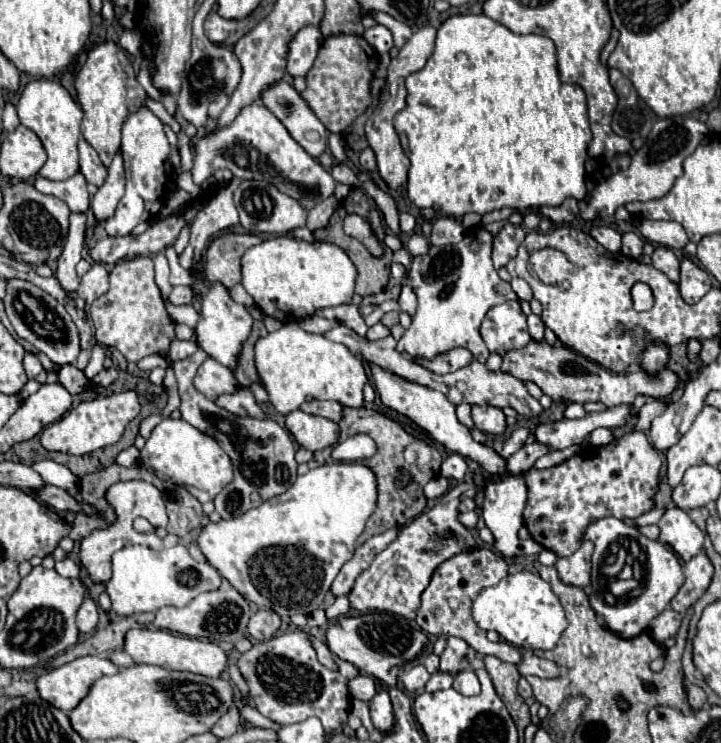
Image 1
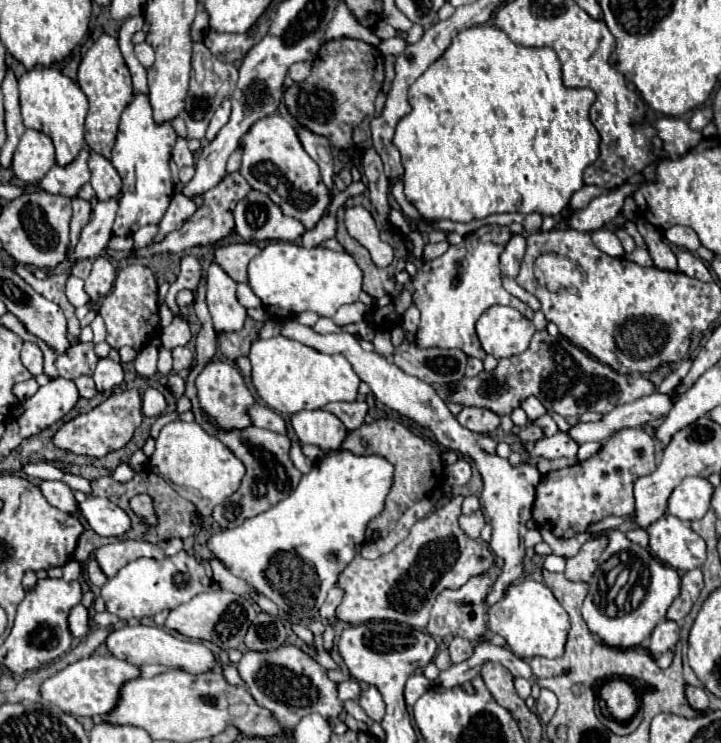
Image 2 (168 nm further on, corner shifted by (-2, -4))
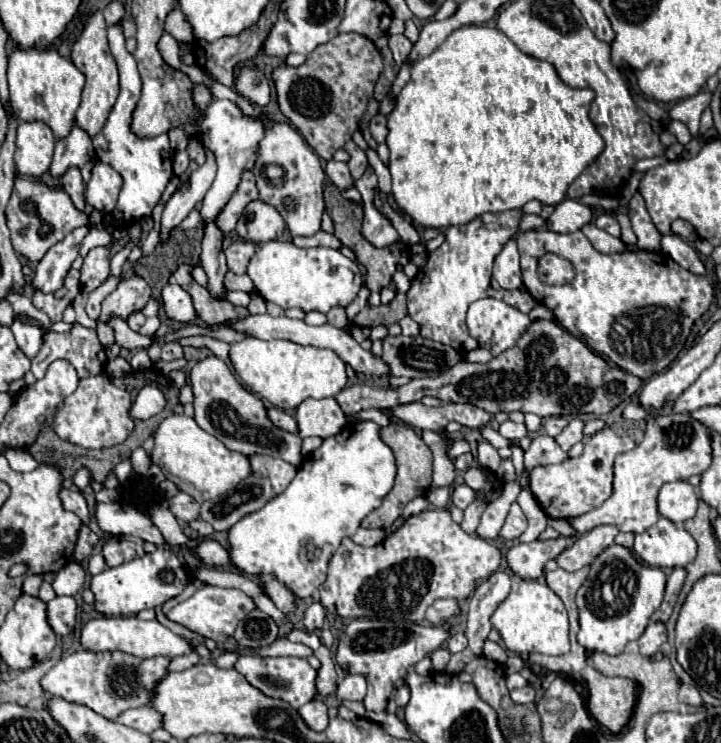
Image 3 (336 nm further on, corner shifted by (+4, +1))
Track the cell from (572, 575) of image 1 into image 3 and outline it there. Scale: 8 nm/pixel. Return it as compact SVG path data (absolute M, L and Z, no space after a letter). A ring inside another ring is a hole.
M595 526L593 530L581 534L573 546L559 554L557 564L567 572L577 572L583 566L589 566L617 536L617 528L613 526Z

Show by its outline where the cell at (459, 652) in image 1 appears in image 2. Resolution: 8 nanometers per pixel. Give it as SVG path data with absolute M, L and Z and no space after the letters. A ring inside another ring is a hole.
M455 637L451 641L451 645L449 645L449 653L451 653L451 661L453 663L461 663L461 661L465 661L465 659L471 657L473 643L467 641L467 639L463 639L463 637Z

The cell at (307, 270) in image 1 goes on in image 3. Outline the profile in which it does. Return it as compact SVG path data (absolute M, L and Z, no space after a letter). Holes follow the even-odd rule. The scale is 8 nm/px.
M271 240L257 246L255 256L247 268L257 292L281 308L301 308L305 312L317 310L327 314L333 306L349 306L361 290L361 270L355 260L343 256L333 248L297 248L293 242Z

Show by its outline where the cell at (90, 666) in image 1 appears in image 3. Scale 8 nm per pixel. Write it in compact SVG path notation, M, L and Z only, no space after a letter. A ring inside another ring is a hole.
M77 650L65 658L61 658L43 678L41 686L47 694L55 698L63 698L73 704L81 704L101 714L103 718L115 718L123 710L139 708L149 704L149 696L153 696L153 684L165 676L165 666L169 658L137 658L125 652L91 652Z

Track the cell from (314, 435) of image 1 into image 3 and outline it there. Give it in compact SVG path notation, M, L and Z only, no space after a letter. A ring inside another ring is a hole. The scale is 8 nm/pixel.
M307 398L305 402L299 404L295 412L295 420L299 428L297 434L301 438L307 436L331 438L337 432L341 432L341 428L347 426L347 418L341 412L335 398L323 398L323 400Z

